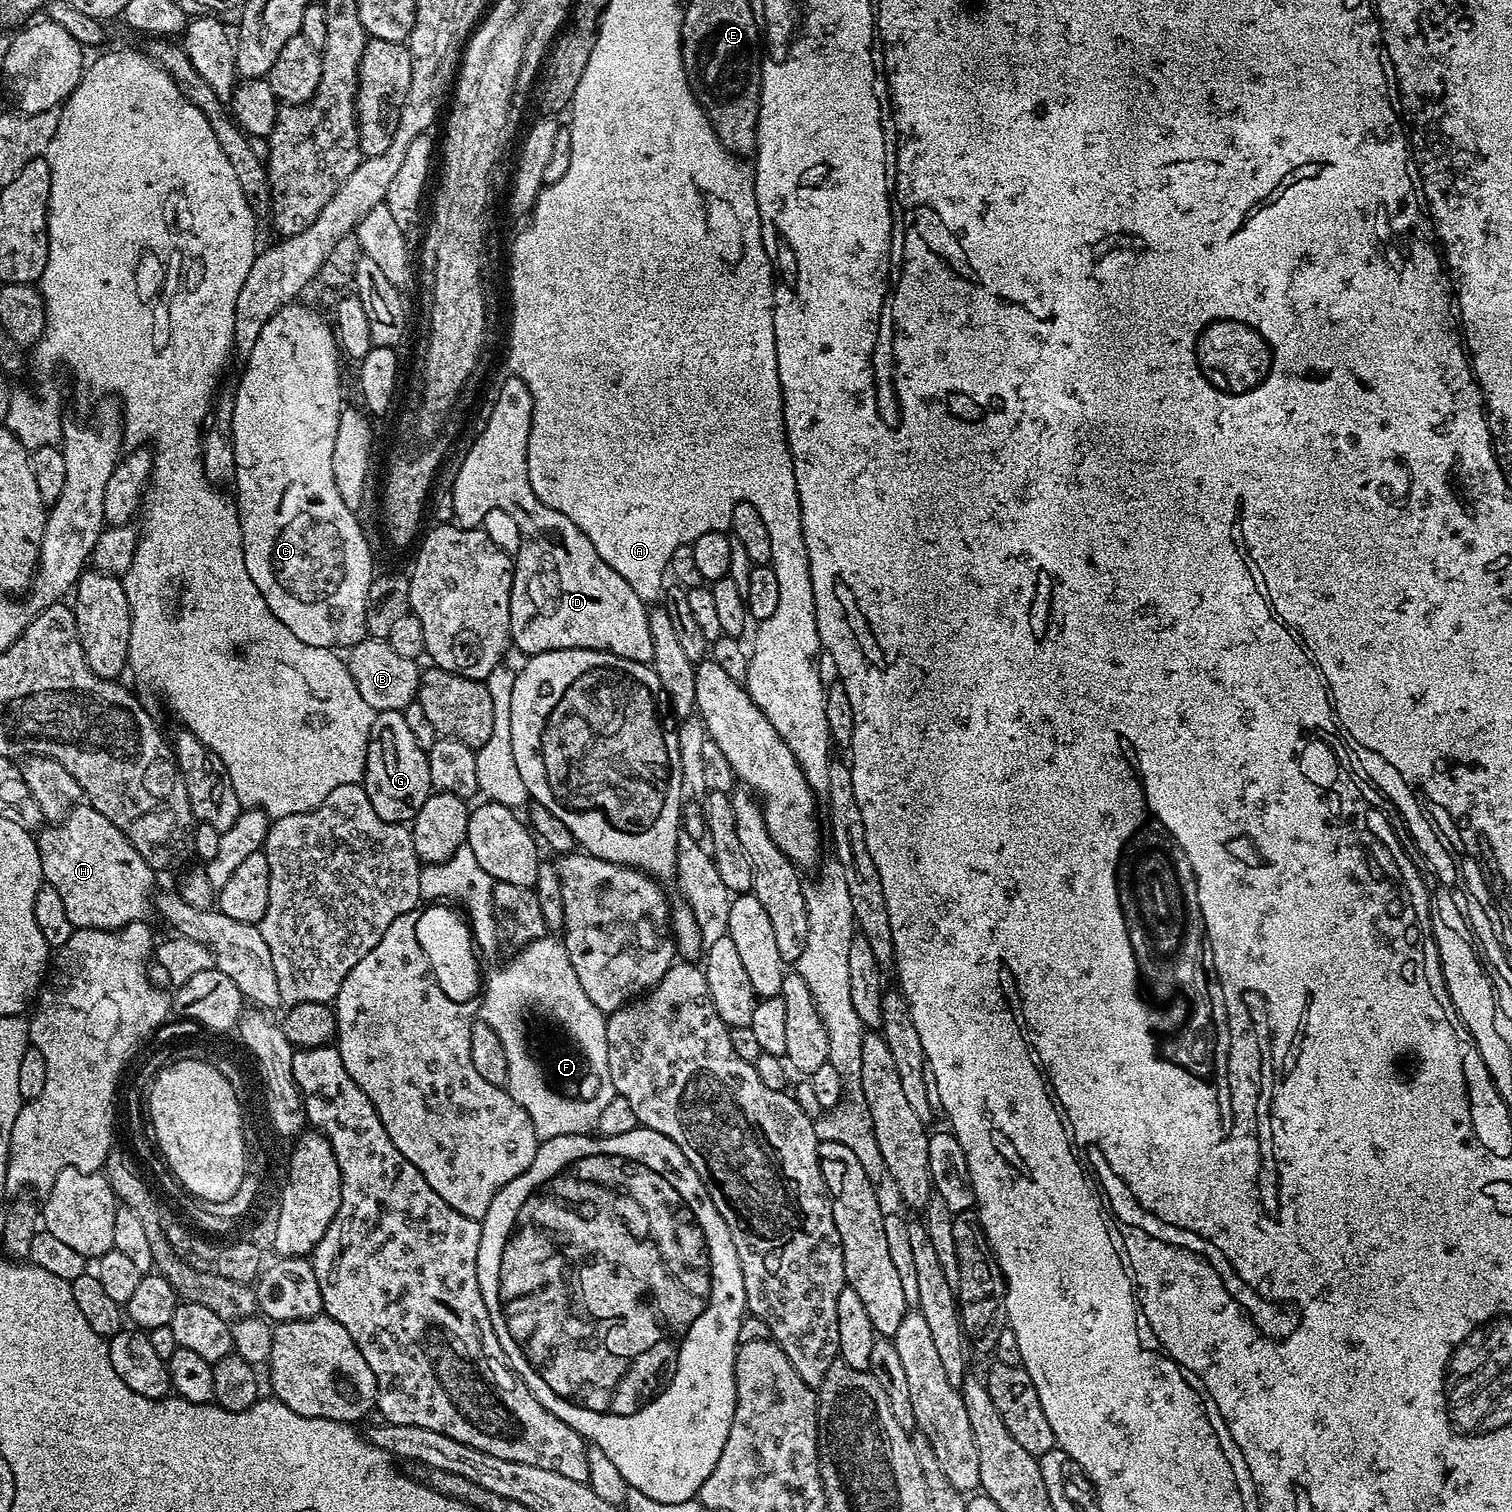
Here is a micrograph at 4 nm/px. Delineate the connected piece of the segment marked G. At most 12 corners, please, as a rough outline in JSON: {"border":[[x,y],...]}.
{"border":[[377,712],[362,781],[386,822],[432,795],[428,753],[403,712]]}

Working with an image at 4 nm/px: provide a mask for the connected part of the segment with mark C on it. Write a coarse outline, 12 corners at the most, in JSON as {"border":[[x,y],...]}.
{"border":[[262,326],[232,433],[246,574],[306,646],[365,639],[374,575],[334,482],[340,360]]}

